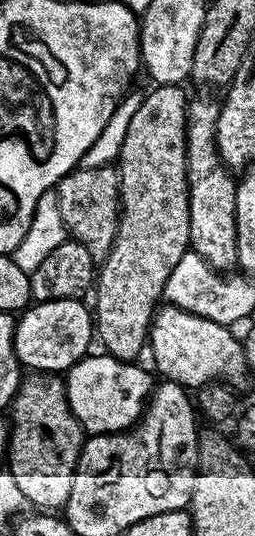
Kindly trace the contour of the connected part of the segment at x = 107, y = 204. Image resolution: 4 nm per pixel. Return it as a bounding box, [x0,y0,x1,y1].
[57,164,119,263]

